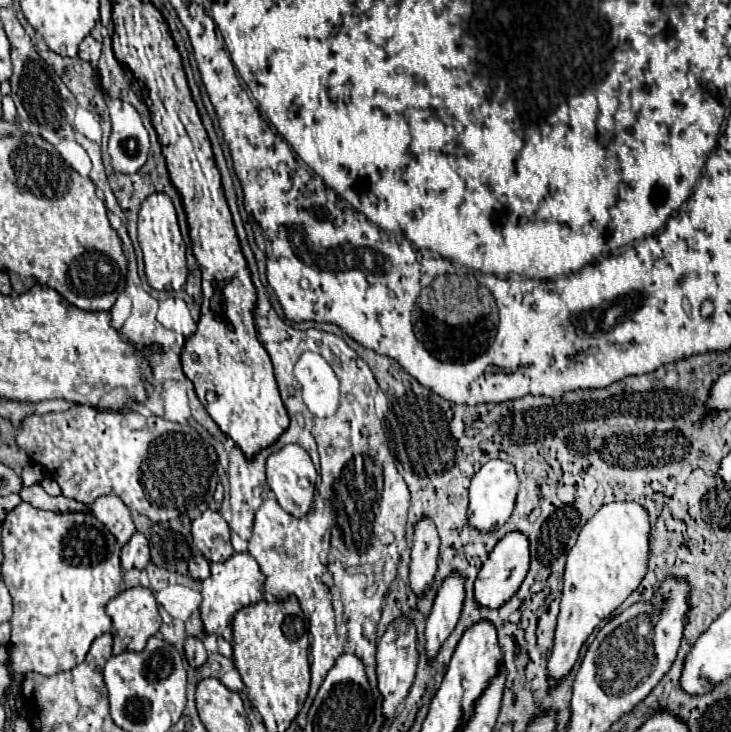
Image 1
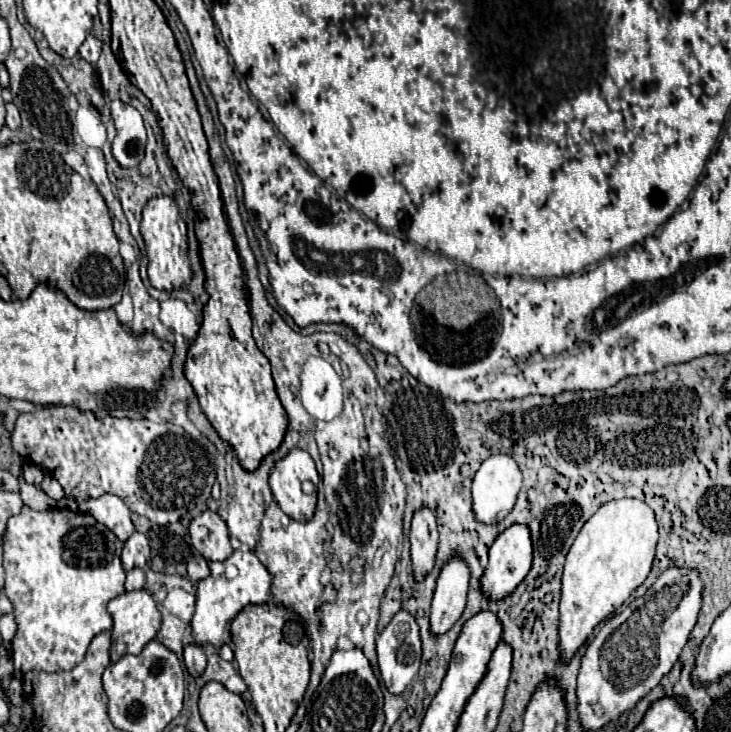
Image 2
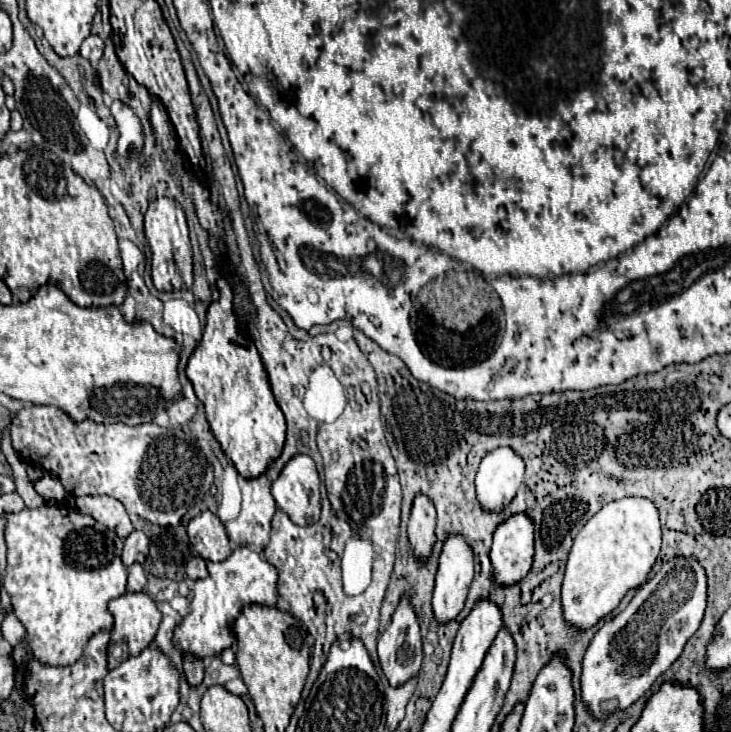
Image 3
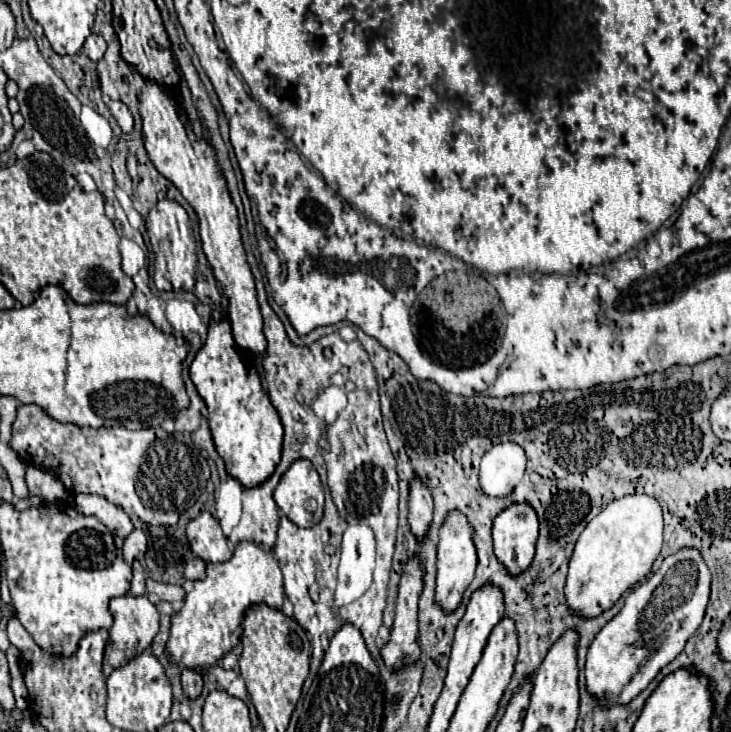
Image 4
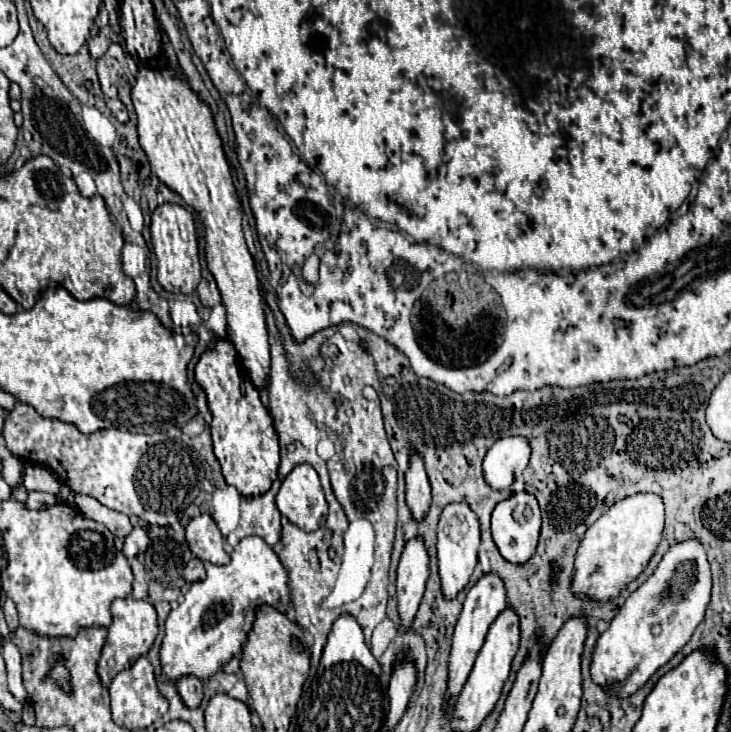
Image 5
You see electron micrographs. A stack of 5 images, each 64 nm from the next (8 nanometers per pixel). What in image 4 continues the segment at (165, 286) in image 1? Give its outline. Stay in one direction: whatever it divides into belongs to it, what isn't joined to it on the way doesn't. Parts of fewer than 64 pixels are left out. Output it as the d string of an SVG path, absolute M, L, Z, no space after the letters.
M165 198L148 214L146 220L150 244L154 248L156 266L154 266L154 282L158 290L174 290L174 292L190 292L196 284L196 243L192 236L192 227L186 210L174 200Z

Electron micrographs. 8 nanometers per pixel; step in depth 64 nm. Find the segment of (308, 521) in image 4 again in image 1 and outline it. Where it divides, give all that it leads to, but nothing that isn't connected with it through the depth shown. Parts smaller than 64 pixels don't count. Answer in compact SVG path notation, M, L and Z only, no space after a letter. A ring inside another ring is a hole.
M288 444L280 452L272 454L266 462L266 476L268 476L268 486L276 494L278 504L292 516L302 518L310 512L312 502L314 502L314 484L316 484L316 468L310 460L310 454L300 448L298 444ZM302 480L308 480L310 486L302 486Z

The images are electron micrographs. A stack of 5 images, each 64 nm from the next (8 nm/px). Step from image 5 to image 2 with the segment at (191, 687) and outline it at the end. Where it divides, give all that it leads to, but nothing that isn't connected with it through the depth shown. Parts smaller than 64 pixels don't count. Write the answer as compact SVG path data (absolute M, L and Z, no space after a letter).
M194 644L184 646L184 664L186 664L192 678L202 676L204 670L206 670L206 652L204 652L204 648L194 646Z

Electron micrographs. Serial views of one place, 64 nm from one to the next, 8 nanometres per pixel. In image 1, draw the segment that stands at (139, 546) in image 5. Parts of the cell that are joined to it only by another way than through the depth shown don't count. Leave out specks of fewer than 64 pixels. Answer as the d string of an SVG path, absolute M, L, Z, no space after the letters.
M134 534L124 546L122 546L122 554L120 554L120 560L122 560L122 568L124 570L132 570L132 568L138 568L138 570L144 570L150 562L150 552L148 552L148 540L144 534Z

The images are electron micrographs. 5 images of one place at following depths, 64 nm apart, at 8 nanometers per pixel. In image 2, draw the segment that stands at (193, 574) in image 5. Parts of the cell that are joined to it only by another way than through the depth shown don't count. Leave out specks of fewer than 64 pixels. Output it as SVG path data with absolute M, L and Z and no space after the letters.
M196 554L196 556L190 558L190 562L188 562L188 576L190 576L192 582L198 582L198 580L206 578L208 572L210 572L208 570L208 562L200 554Z

